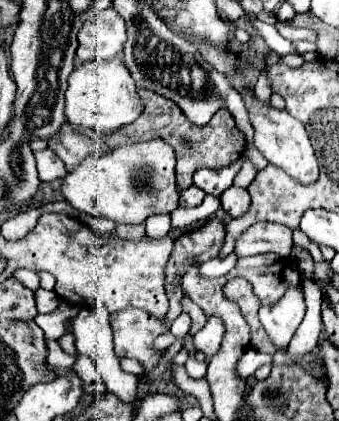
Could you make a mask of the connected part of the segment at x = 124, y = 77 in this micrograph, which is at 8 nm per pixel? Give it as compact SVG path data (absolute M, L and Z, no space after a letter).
M119 58L107 62L89 60L87 64L77 66L69 76L65 100L65 116L73 126L93 128L101 134L109 134L131 124L143 110L143 102L137 94L135 82Z

